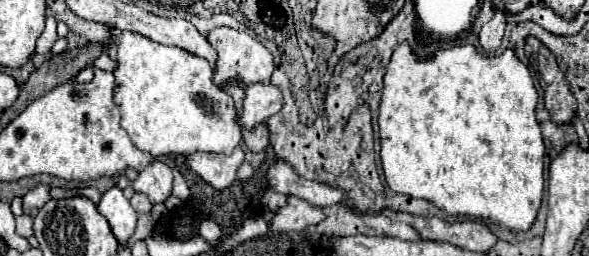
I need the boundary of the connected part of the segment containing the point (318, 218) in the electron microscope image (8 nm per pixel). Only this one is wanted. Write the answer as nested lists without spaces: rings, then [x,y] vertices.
[[[289,196],[287,206],[283,206],[283,208],[277,210],[277,214],[273,218],[271,230],[273,232],[285,232],[285,234],[289,234],[289,232],[305,230],[309,226],[317,226],[323,220],[325,220],[323,208],[311,206],[305,200]]]

